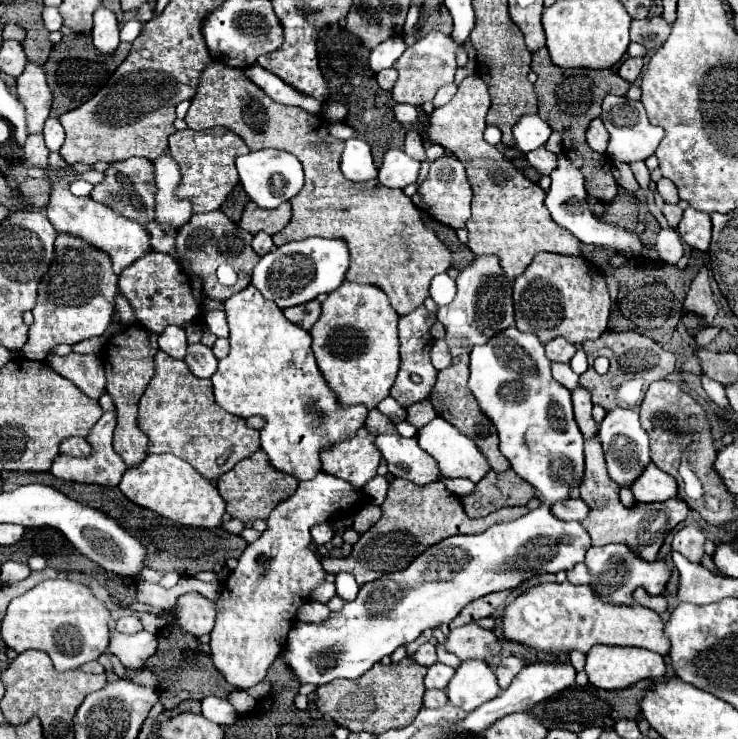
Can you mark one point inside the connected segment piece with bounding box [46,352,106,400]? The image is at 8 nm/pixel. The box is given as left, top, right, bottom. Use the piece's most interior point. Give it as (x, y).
(86, 371)

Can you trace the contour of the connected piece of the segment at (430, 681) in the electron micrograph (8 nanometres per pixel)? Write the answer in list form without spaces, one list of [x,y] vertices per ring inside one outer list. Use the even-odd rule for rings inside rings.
[[[436,662],[434,666],[428,668],[424,684],[426,684],[426,688],[440,688],[440,690],[444,690],[452,676],[454,676],[454,668],[450,668],[450,666],[442,664],[442,662]]]

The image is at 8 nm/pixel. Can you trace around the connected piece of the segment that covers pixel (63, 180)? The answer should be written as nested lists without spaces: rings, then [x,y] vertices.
[[[72,168],[66,170],[48,170],[48,180],[52,186],[50,202],[46,206],[46,216],[50,218],[56,232],[70,232],[72,236],[82,236],[82,240],[90,242],[96,248],[102,248],[110,254],[114,272],[120,274],[126,266],[130,266],[134,260],[150,252],[150,234],[136,222],[126,220],[124,216],[118,216],[112,208],[106,208],[104,204],[94,202],[88,198],[78,198],[70,192],[70,184],[76,180],[76,172]]]

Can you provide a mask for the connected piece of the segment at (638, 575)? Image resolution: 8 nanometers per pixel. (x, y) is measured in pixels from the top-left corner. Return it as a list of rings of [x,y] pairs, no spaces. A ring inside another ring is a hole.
[[[606,544],[606,546],[592,546],[586,552],[586,566],[592,574],[592,590],[598,598],[616,604],[616,606],[634,606],[638,604],[634,600],[634,590],[636,588],[644,588],[650,596],[660,596],[672,576],[672,570],[666,566],[664,560],[654,560],[654,562],[646,562],[642,560],[630,546],[626,544]]]

